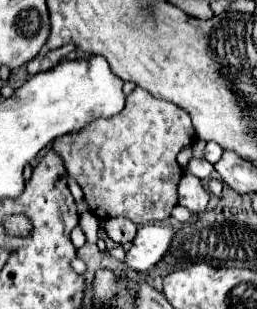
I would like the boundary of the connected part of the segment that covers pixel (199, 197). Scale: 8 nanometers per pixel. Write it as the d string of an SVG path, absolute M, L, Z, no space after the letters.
M189 171L183 173L183 177L177 185L177 193L179 193L179 205L187 207L191 213L205 211L205 207L209 203L209 193L201 185L201 181L197 177L193 177Z

